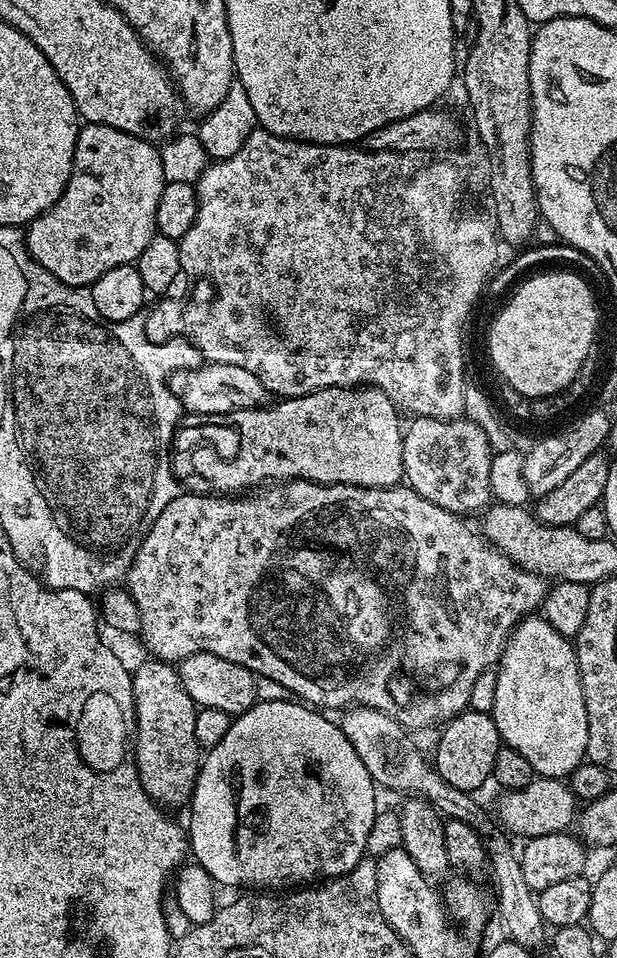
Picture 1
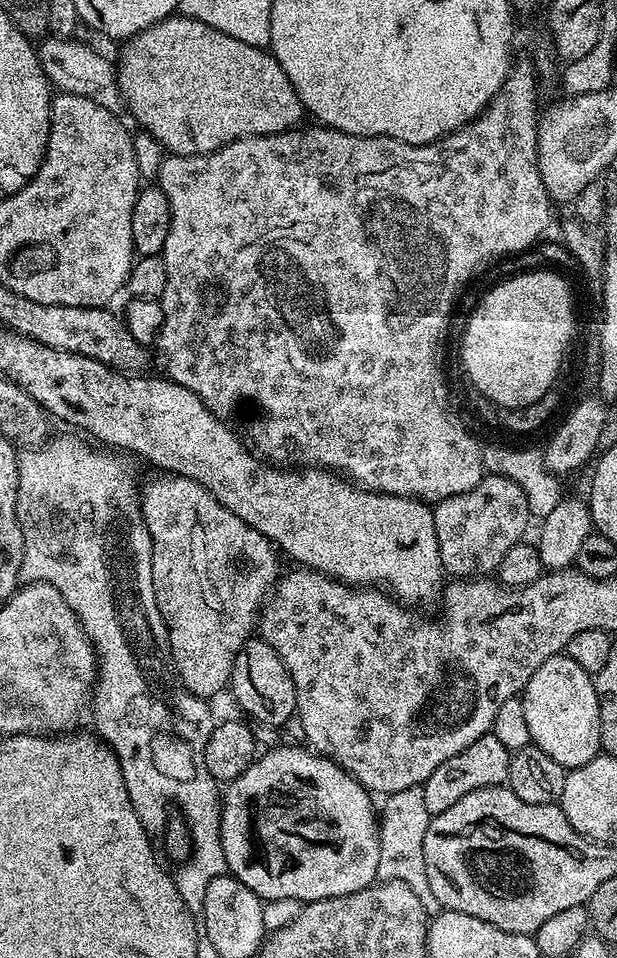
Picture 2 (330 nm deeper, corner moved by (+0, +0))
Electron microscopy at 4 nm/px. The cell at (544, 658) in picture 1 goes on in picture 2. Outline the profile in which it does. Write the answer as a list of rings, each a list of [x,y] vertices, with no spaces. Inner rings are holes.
[[[567,654],[552,656],[542,662],[528,679],[522,699],[532,744],[550,754],[550,758],[565,770],[590,762],[601,751],[600,707],[595,679]]]

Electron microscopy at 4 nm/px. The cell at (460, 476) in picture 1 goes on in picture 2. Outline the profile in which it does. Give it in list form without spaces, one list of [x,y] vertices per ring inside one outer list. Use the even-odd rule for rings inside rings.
[[[485,474],[477,484],[462,494],[447,496],[444,500],[435,501],[432,508],[434,514],[434,530],[438,534],[438,550],[440,563],[452,574],[488,574],[491,570],[499,569],[502,558],[510,546],[521,543],[524,531],[528,528],[530,513],[527,494],[518,483],[506,476]]]

